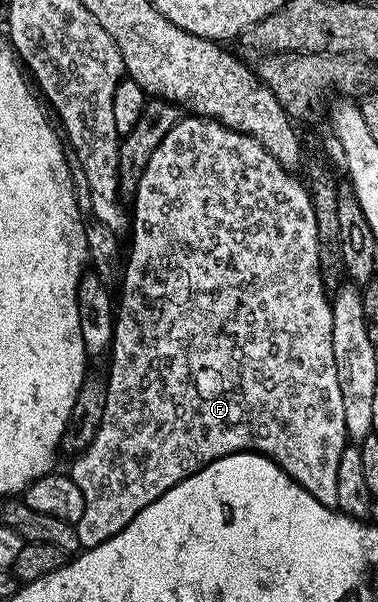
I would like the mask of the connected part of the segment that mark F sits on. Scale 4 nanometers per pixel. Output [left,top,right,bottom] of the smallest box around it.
[70,116,350,550]

